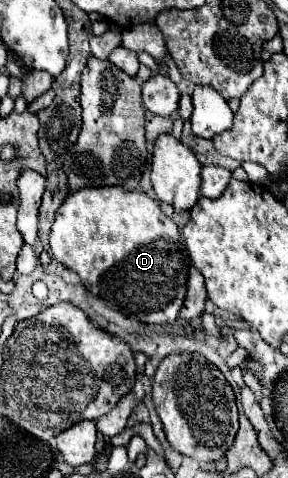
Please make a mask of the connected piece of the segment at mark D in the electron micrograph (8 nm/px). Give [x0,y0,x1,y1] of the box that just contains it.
[50,187,190,325]

